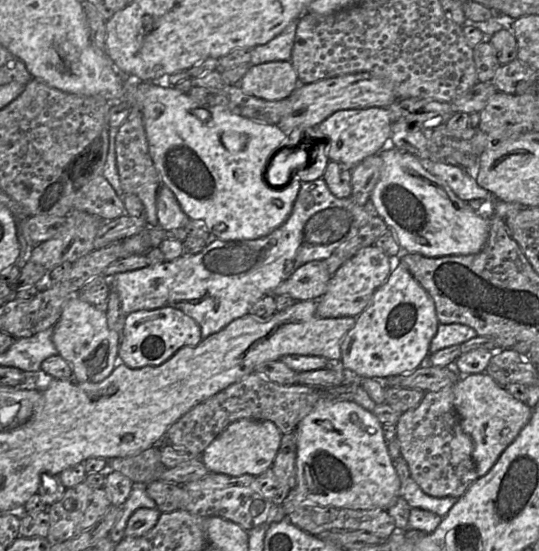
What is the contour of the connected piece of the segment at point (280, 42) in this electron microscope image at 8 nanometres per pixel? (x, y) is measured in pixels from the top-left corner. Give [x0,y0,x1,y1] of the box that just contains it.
[250,19,299,66]

